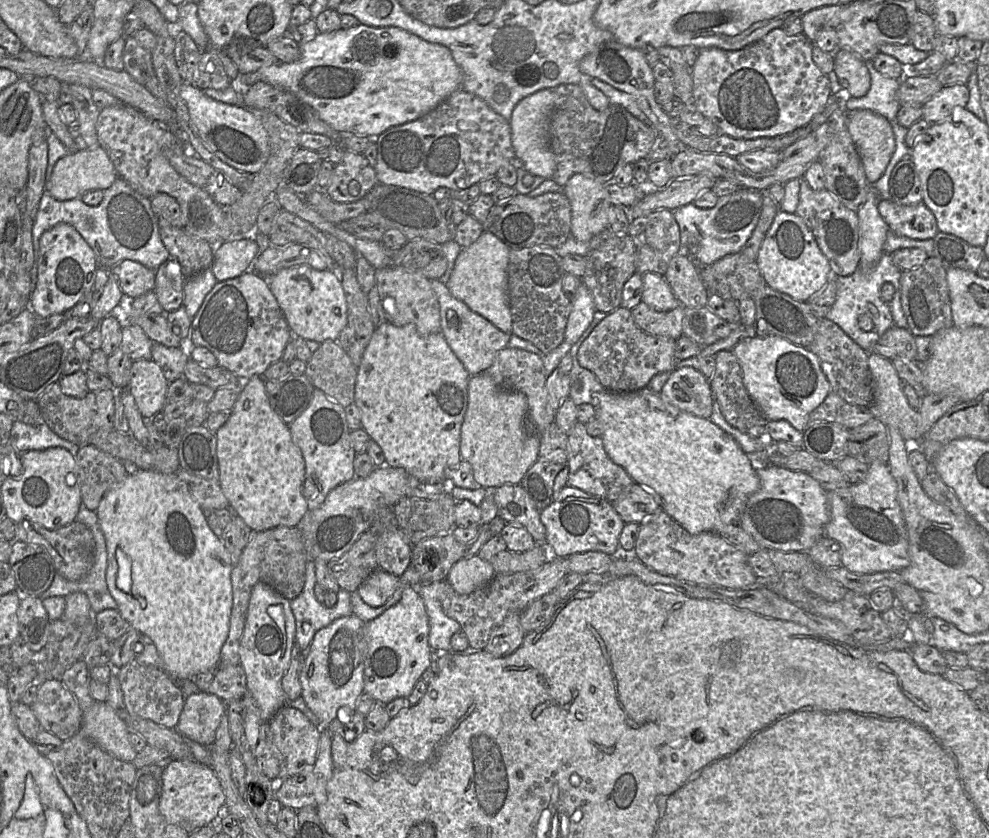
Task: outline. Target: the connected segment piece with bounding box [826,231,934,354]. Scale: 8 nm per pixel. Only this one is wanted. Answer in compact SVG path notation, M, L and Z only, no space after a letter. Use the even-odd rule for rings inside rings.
M889 231L883 247L884 253L874 268L860 268L859 265L858 269L856 269L852 275L832 276L832 278L835 278L837 281L837 295L835 303L826 316L826 318L841 327L841 329L866 350L868 354L873 353L872 348L880 336L895 325L890 306L891 302L885 302L881 297L881 287L886 282L893 283L895 290L899 290L900 288L900 276L903 271L893 263L891 254L898 249L916 247L924 249L928 256L933 256L934 239L912 239ZM864 314L870 316L874 322L874 329L871 331L865 331L858 325L859 316Z

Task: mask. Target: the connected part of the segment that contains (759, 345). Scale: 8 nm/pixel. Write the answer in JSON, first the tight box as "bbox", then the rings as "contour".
{"bbox":[732,335,831,432],"contour":[[[753,335],[747,338],[744,338],[739,343],[737,343],[734,348],[732,349],[732,352],[735,354],[736,358],[738,359],[738,362],[741,366],[742,372],[743,372],[743,383],[753,399],[753,401],[756,403],[764,417],[768,421],[779,421],[779,420],[786,420],[788,421],[795,429],[798,431],[804,432],[809,427],[809,415],[810,413],[815,410],[828,396],[828,394],[831,392],[831,386],[830,383],[824,374],[819,358],[810,350],[804,347],[800,347],[798,345],[795,345],[791,343],[790,341],[779,337],[779,336],[758,336]]]}

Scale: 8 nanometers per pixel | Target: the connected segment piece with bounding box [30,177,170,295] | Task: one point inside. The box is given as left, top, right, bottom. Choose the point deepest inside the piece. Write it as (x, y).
(123, 225)

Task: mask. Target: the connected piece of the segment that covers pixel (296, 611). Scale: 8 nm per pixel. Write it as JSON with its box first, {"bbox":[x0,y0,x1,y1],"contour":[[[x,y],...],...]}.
{"bbox":[290,560,353,652],"contour":[[[308,560],[304,587],[297,597],[290,600],[290,607],[296,623],[296,648],[303,652],[307,651],[318,630],[337,618],[353,614],[350,592],[340,588],[335,605],[328,608],[319,602],[314,594],[316,582],[314,562]]]}

